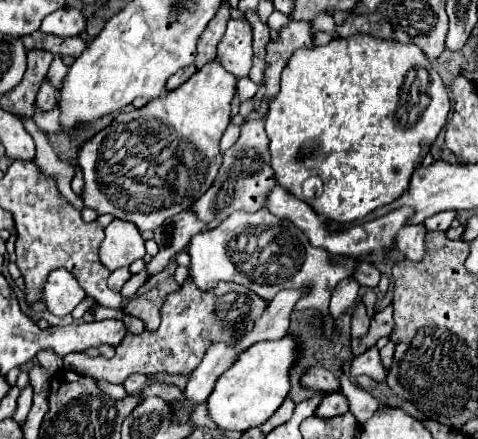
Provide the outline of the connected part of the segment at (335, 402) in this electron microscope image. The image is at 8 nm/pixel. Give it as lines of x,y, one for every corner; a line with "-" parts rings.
329,393
321,401
321,405
317,407
315,415
319,415
319,417
335,417
335,415
341,415
341,413
347,413
347,411
349,411
347,397
343,393

